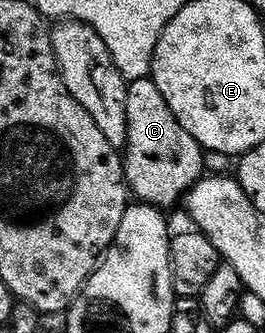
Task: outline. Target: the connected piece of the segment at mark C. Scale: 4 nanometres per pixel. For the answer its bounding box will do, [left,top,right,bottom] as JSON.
[121,77,204,208]

